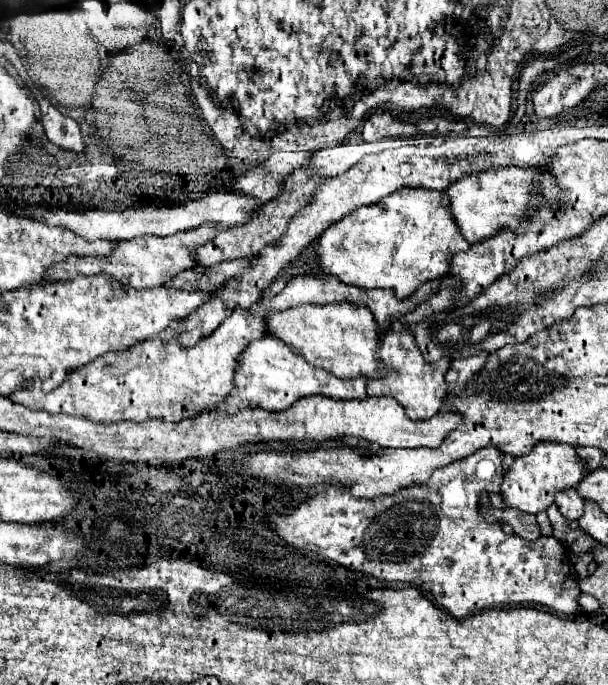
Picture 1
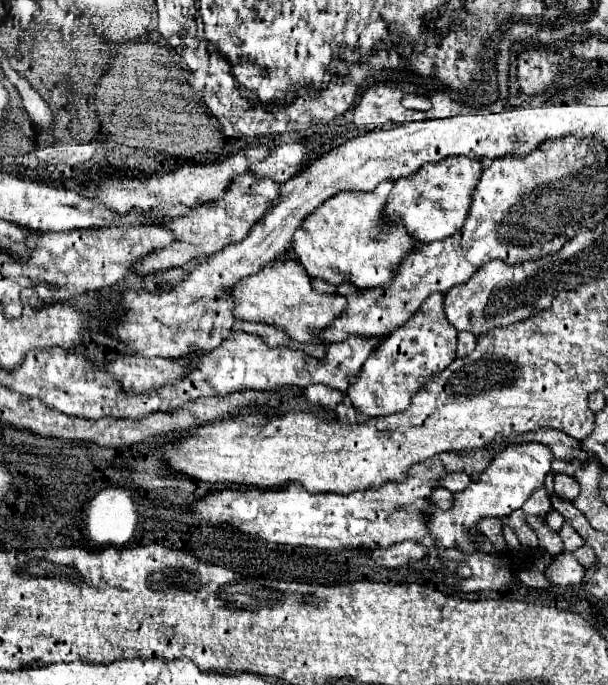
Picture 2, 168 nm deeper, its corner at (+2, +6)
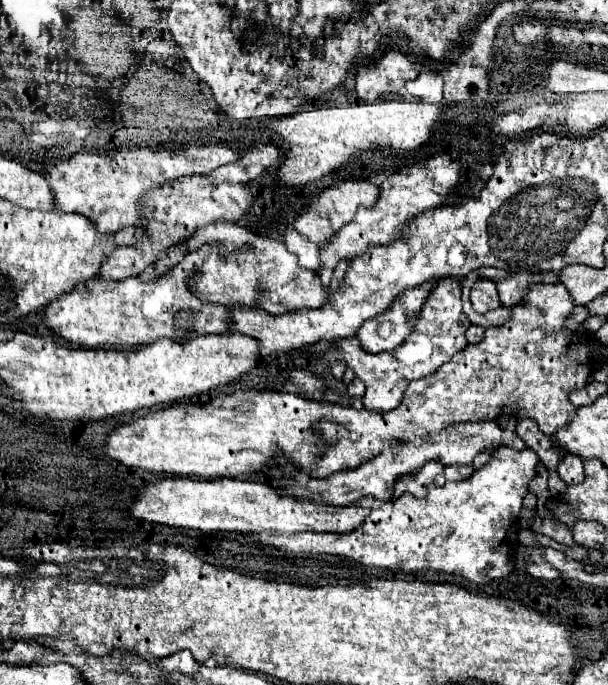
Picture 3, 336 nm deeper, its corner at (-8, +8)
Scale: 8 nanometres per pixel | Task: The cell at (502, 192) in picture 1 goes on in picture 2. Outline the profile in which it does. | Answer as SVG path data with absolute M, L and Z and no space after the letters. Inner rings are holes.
M448 156L436 164L422 166L410 178L396 180L394 194L390 194L388 202L388 222L406 222L410 234L414 234L420 242L434 242L456 234L468 218L472 194L480 182L482 170L484 164L478 158Z

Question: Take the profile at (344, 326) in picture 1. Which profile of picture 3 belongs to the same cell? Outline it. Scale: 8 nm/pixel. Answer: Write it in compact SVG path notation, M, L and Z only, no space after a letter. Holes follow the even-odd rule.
M208 224L198 228L194 234L190 234L188 238L182 240L184 248L188 252L200 250L204 244L210 246L210 254L204 260L204 264L200 268L196 268L192 272L192 276L188 278L188 290L192 294L196 294L202 302L210 302L210 304L220 304L220 306L236 306L236 304L244 304L244 306L252 306L252 308L262 308L268 314L286 314L290 310L298 310L298 308L320 308L326 304L328 294L324 290L324 286L320 284L318 276L308 272L306 268L300 268L296 262L296 256L292 256L286 248L284 242L272 236L256 236L254 232L250 232L246 226L240 224ZM224 248L224 254L220 254L218 250Z

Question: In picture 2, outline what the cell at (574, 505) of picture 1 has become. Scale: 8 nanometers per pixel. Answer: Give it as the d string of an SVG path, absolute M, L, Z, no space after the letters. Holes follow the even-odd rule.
M556 474L554 476L554 490L556 490L558 498L562 498L562 500L574 500L578 496L578 492L580 492L580 486L578 486L578 482L572 476Z

